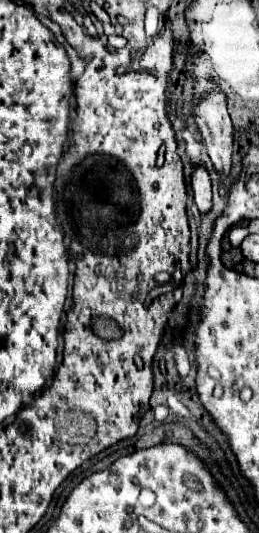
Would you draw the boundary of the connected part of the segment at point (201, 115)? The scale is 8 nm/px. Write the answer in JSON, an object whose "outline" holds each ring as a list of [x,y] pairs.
{"outline":[[[212,91],[194,105],[194,117],[206,143],[208,157],[218,175],[230,175],[234,151],[234,125],[226,111],[226,95]]]}

